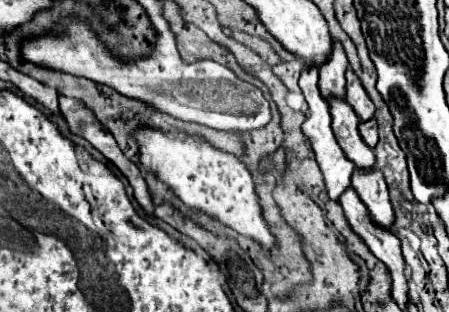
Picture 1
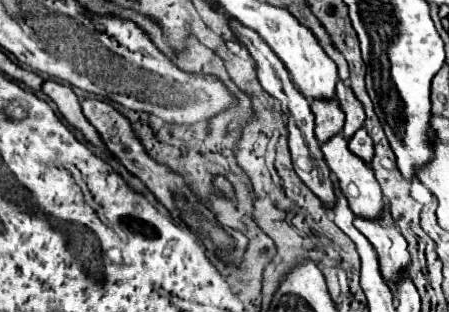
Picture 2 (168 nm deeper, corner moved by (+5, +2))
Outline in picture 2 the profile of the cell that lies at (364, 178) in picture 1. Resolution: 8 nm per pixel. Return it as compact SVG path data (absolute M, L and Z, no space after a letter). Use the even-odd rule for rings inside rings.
M385 204L379 218L375 218L375 220L355 216L355 228L363 236L367 236L367 240L379 252L383 278L389 284L393 284L395 272L399 272L399 268L409 268L411 258L409 258L409 252L407 252L407 240L397 230L397 226L391 218L389 204Z

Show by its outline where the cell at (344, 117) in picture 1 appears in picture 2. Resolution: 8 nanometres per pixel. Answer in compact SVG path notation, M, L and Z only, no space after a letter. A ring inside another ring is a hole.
M341 132L335 134L335 136L331 136L327 142L321 144L321 150L325 154L327 166L331 168L331 172L335 174L335 178L339 182L339 188L343 188L343 194L349 200L349 208L357 216L363 216L363 218L375 218L375 216L379 216L379 212L383 210L383 194L381 194L381 188L379 188L379 184L375 180L373 168L367 162L363 162L357 154L353 154L349 150L345 136Z

